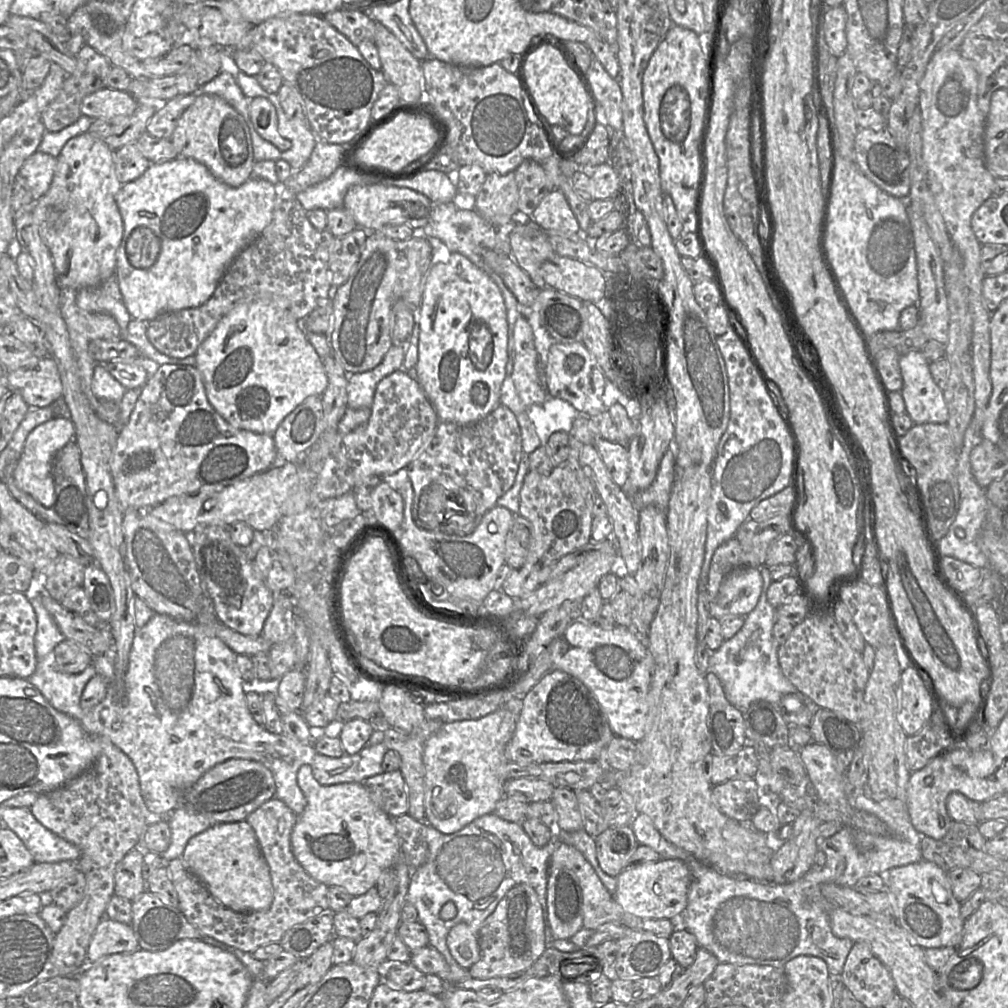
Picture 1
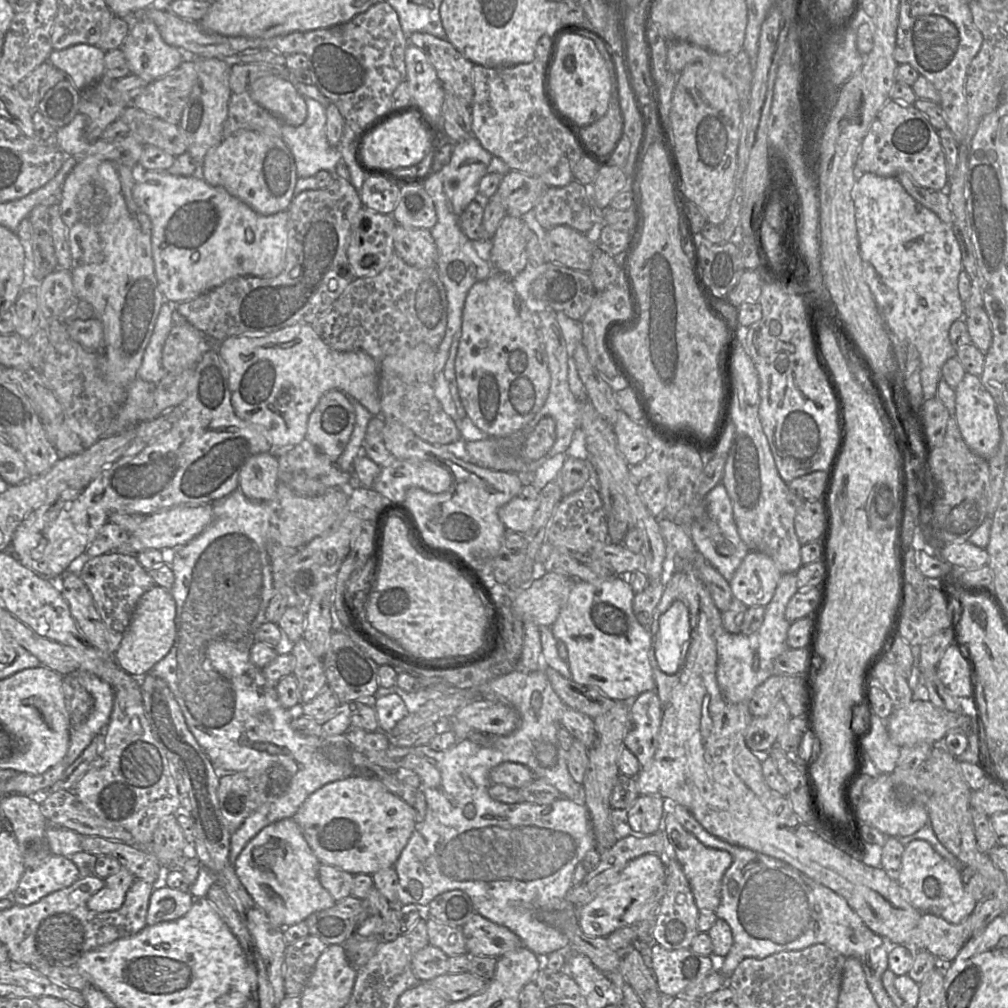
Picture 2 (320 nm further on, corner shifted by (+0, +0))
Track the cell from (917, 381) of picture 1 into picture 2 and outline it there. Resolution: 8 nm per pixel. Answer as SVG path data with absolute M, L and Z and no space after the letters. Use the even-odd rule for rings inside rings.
M966 373L955 389L954 418L966 444L979 456L988 461L998 450L1001 429L995 401L981 383L979 376Z

